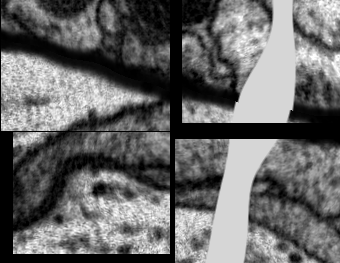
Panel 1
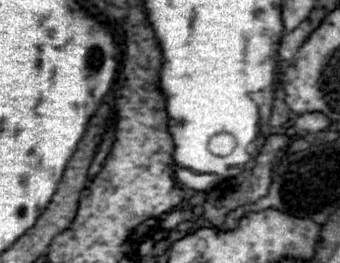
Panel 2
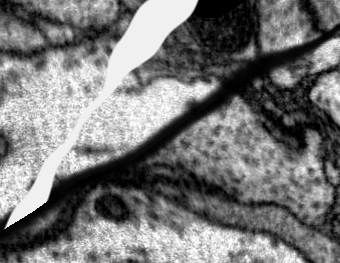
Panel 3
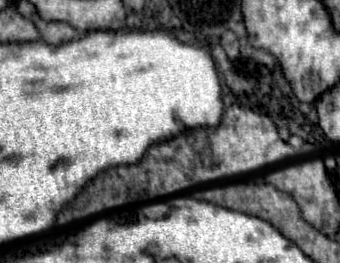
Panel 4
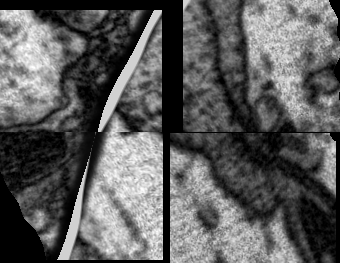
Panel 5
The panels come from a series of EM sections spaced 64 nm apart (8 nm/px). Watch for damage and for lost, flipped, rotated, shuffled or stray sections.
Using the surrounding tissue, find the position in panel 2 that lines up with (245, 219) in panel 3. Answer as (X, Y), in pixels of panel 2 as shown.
(69, 185)

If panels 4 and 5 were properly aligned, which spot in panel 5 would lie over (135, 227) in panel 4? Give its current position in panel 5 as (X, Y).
(294, 122)

